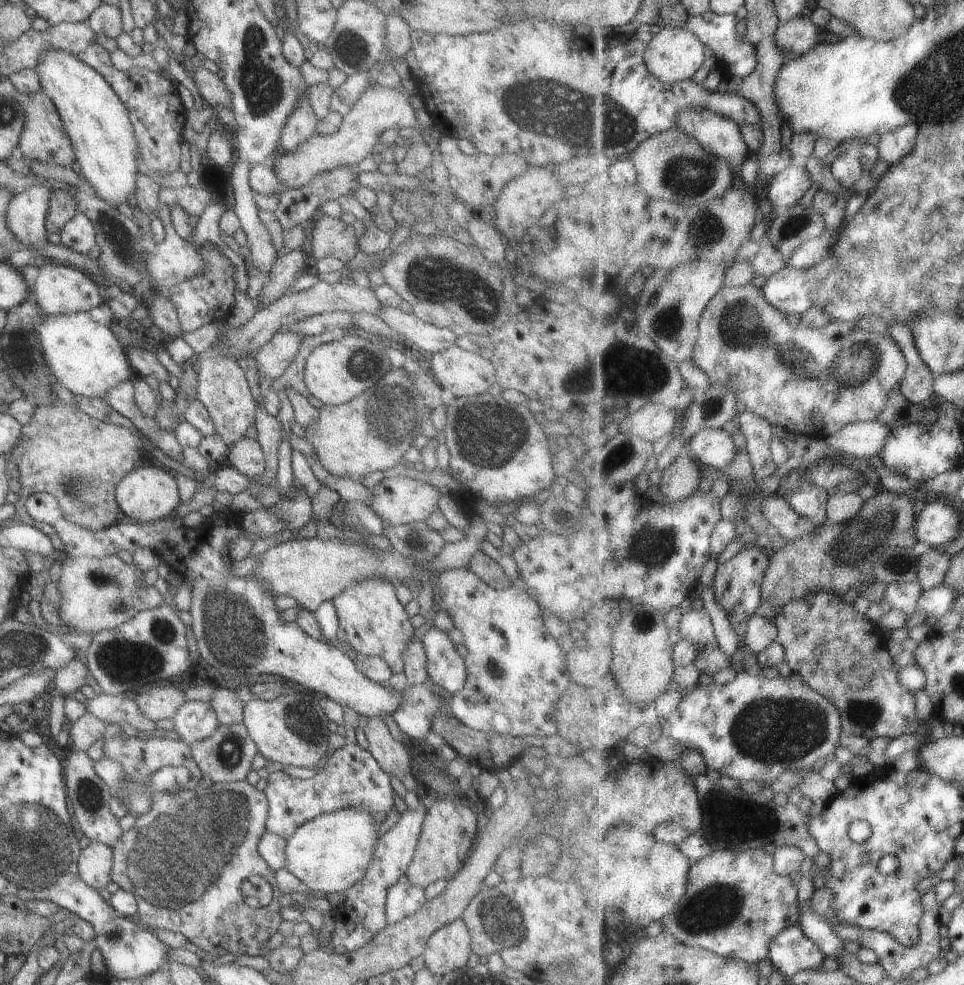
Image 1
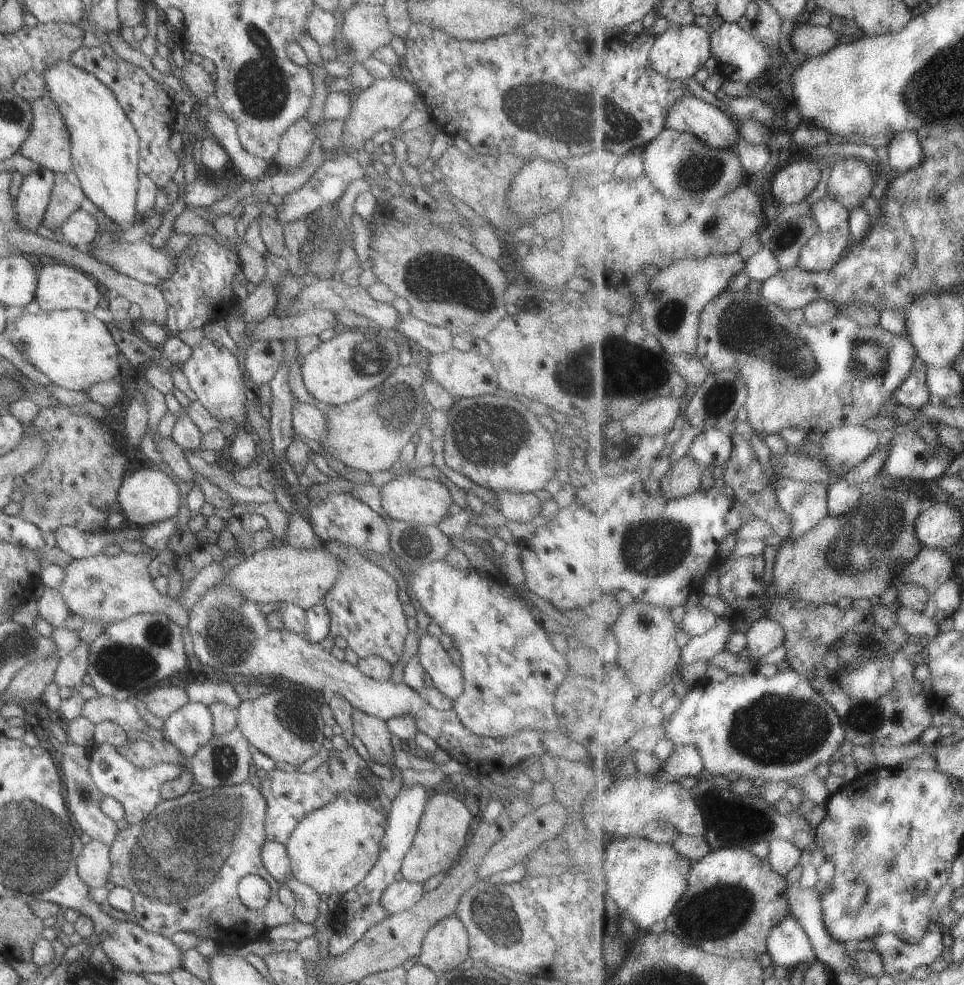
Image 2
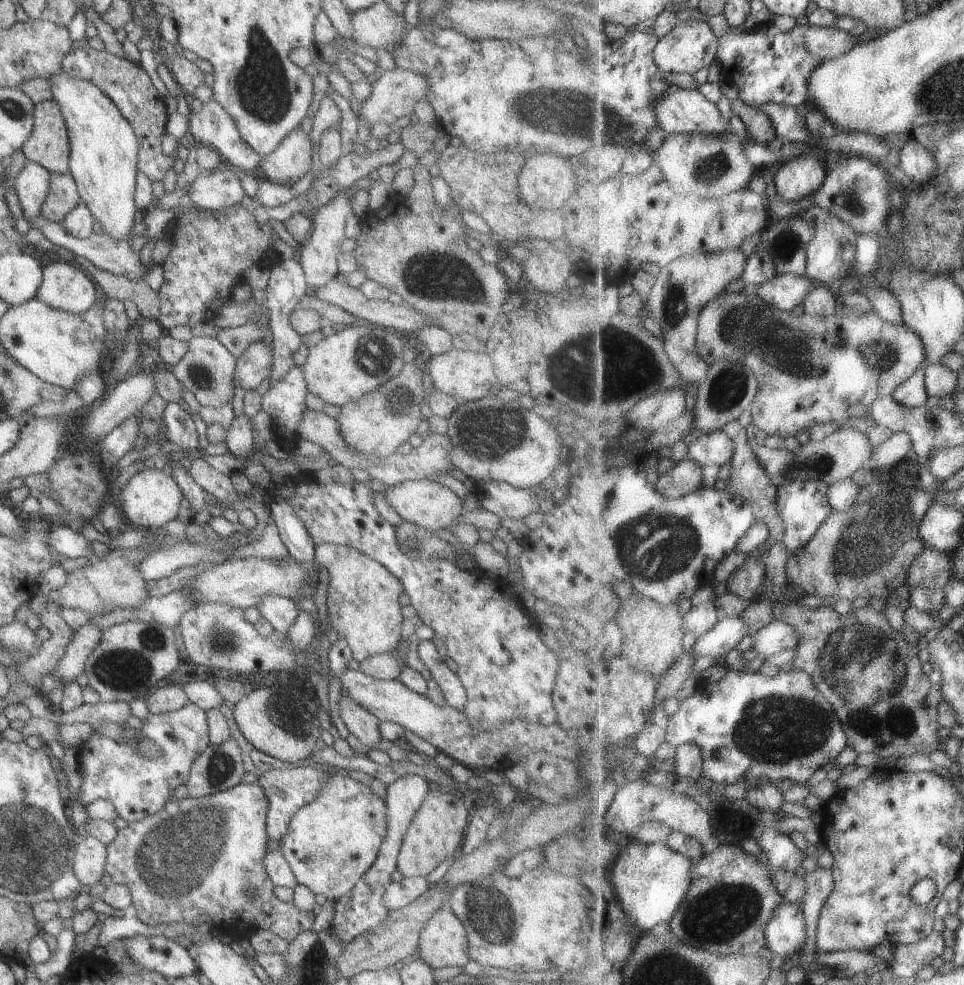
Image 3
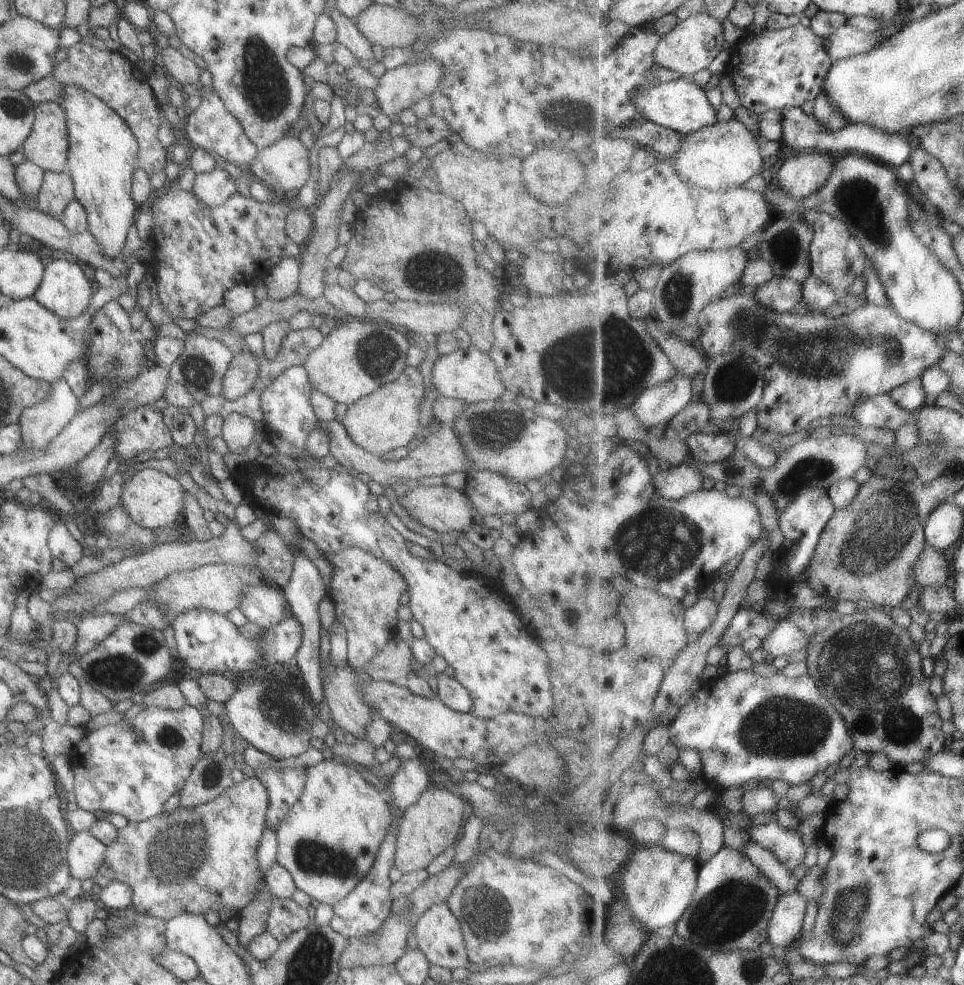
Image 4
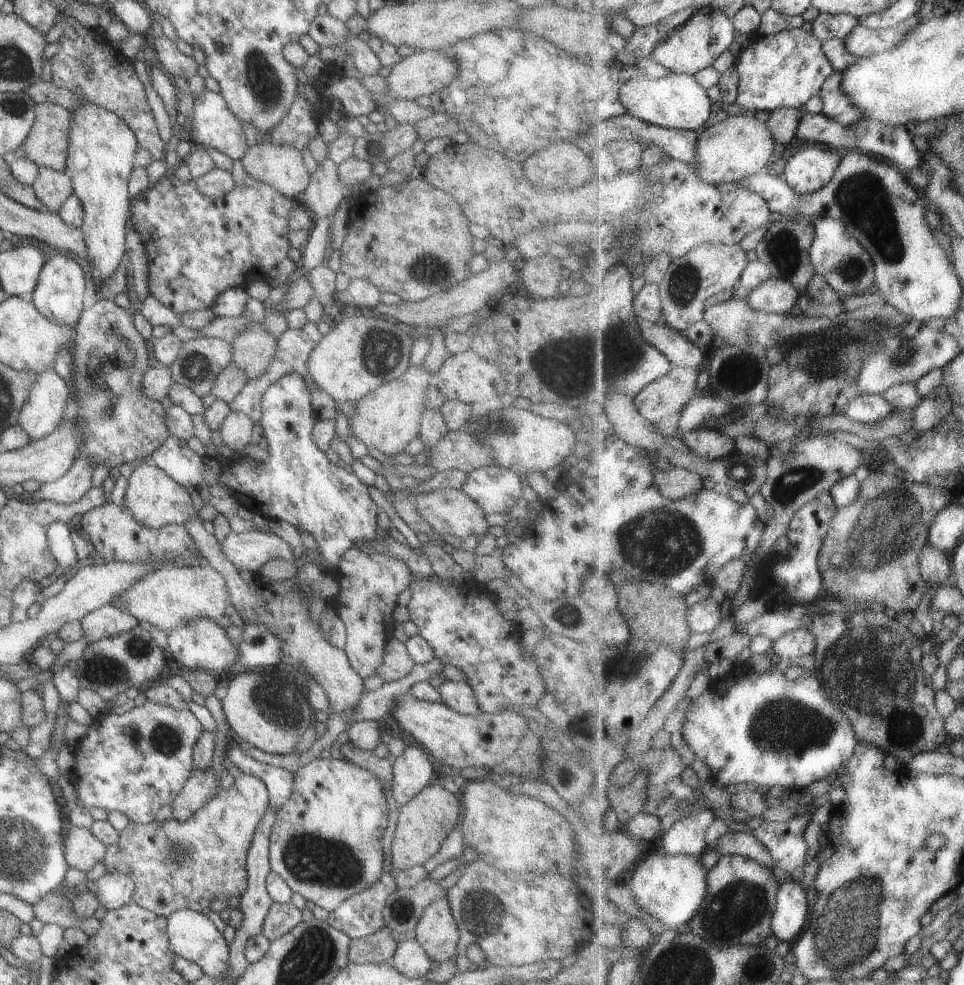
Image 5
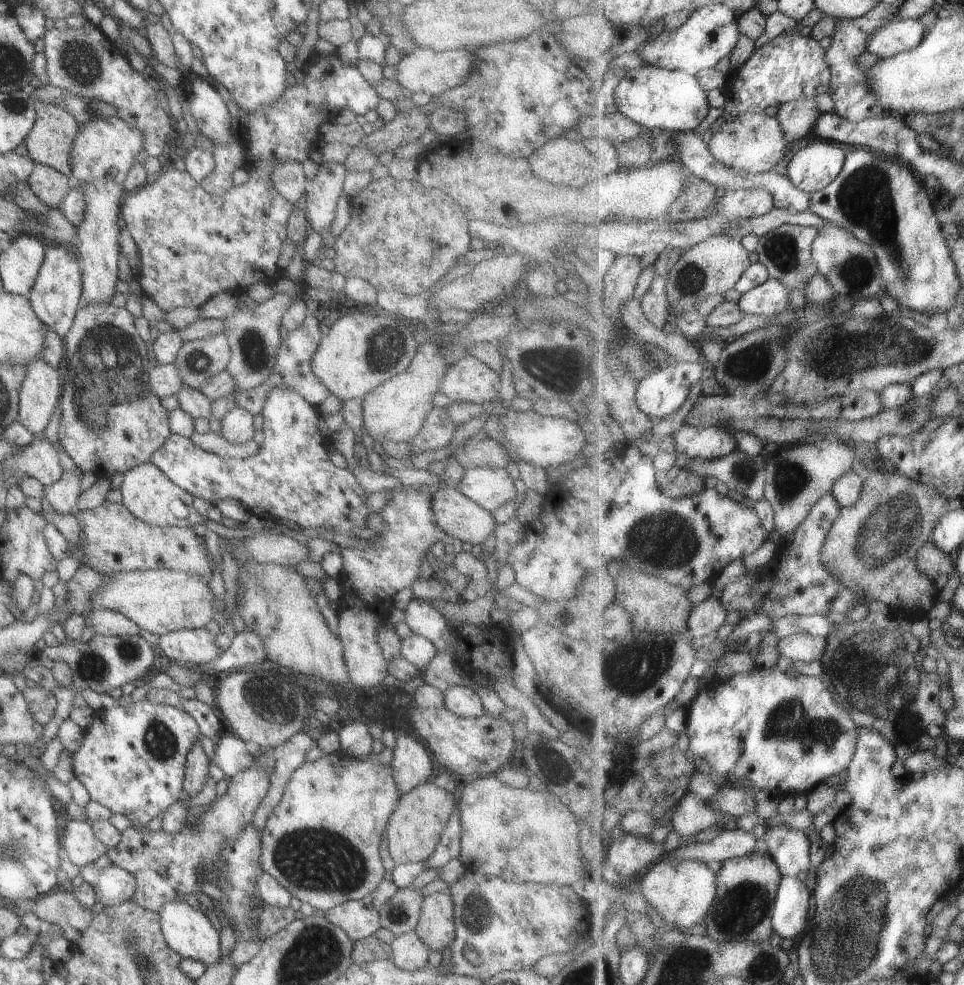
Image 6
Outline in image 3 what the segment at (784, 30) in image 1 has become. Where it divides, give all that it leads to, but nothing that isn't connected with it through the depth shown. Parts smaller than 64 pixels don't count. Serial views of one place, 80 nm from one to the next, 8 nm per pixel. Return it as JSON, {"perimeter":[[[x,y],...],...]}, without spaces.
{"perimeter":[[[807,26],[805,38],[810,43],[811,54],[833,60],[859,46],[866,37],[855,36],[836,27],[811,28]]]}

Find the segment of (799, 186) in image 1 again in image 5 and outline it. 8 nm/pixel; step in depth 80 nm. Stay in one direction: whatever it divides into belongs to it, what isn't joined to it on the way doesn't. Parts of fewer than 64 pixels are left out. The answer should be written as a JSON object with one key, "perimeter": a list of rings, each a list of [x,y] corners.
{"perimeter":[[[823,145],[807,146],[785,163],[782,177],[799,194],[813,194],[831,182],[842,158],[835,148]]]}

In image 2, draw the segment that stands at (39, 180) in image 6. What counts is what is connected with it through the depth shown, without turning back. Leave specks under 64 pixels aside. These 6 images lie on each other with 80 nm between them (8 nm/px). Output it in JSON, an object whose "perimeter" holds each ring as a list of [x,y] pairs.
{"perimeter":[[[73,172],[53,173],[53,187],[40,225],[48,230],[59,229],[67,216],[80,208],[84,198]]]}

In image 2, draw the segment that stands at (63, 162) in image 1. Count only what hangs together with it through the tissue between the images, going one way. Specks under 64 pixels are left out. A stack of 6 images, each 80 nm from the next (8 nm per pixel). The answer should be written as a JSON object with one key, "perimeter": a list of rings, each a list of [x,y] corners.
{"perimeter":[[[41,96],[37,100],[29,102],[32,120],[29,124],[27,137],[19,146],[18,154],[35,162],[39,167],[49,170],[51,173],[67,173],[71,171],[69,158],[69,140],[65,124],[61,119],[55,102],[48,96]]]}

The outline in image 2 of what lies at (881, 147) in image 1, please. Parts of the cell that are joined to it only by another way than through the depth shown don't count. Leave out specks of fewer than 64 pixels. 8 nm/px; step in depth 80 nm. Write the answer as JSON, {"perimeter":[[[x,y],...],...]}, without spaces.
{"perimeter":[[[917,131],[895,133],[895,136],[889,140],[889,162],[895,170],[899,170],[899,174],[915,168],[919,170],[925,164],[923,160],[927,160],[927,154]]]}

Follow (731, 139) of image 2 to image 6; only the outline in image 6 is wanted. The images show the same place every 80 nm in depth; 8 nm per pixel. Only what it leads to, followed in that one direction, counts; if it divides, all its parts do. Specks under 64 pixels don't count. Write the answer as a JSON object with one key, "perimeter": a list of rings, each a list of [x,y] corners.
{"perimeter":[[[645,65],[628,71],[614,90],[619,112],[651,130],[676,133],[697,130],[711,112],[711,106],[707,100],[707,91],[696,75]]]}

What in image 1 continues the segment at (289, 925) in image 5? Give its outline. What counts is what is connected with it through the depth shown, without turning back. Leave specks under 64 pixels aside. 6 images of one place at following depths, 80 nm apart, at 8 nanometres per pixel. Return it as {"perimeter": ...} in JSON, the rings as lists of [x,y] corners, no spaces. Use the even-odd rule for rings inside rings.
{"perimeter":[[[245,779],[241,781],[231,782],[217,782],[211,784],[211,786],[204,790],[179,790],[176,793],[164,793],[159,792],[157,794],[151,794],[151,802],[149,802],[149,808],[145,814],[141,814],[139,818],[136,818],[133,827],[125,832],[119,834],[119,838],[111,844],[110,850],[112,853],[112,866],[109,872],[109,880],[115,883],[119,889],[126,891],[129,894],[133,894],[135,898],[137,913],[134,915],[134,919],[141,925],[151,929],[159,929],[164,931],[171,931],[172,933],[179,933],[187,943],[192,943],[197,946],[199,950],[207,952],[207,954],[213,954],[213,956],[219,957],[226,953],[233,954],[236,958],[241,954],[247,954],[249,956],[259,956],[259,948],[269,940],[269,937],[273,935],[279,924],[281,924],[283,918],[281,914],[281,905],[278,898],[280,897],[279,890],[277,890],[277,884],[275,884],[274,871],[259,858],[257,853],[257,842],[261,840],[264,830],[264,821],[267,813],[267,802],[265,796],[261,791],[257,790],[255,786],[248,784]],[[250,875],[261,876],[267,880],[267,884],[271,886],[271,891],[274,893],[271,901],[266,906],[261,908],[249,908],[243,900],[241,900],[241,894],[239,894],[239,886],[241,886],[241,880]]]}

